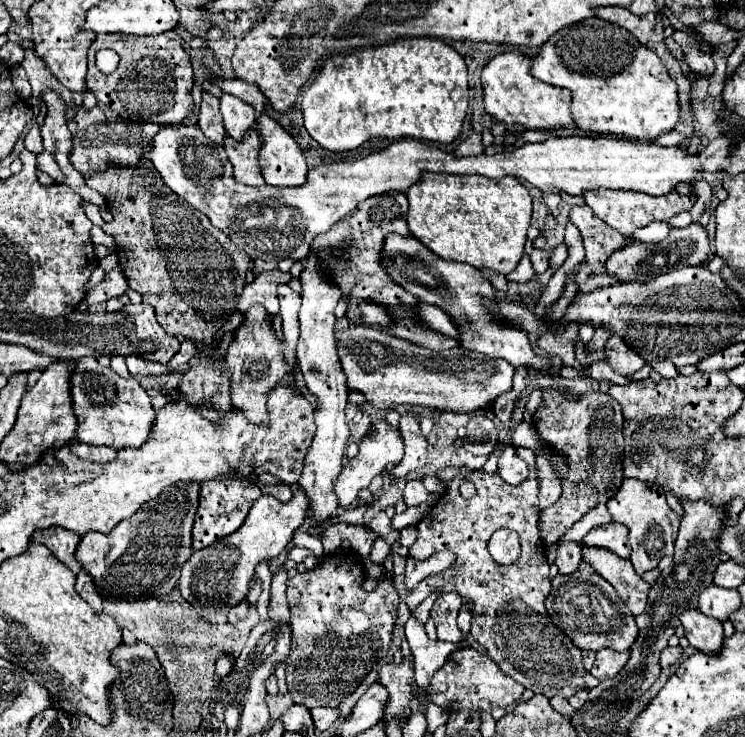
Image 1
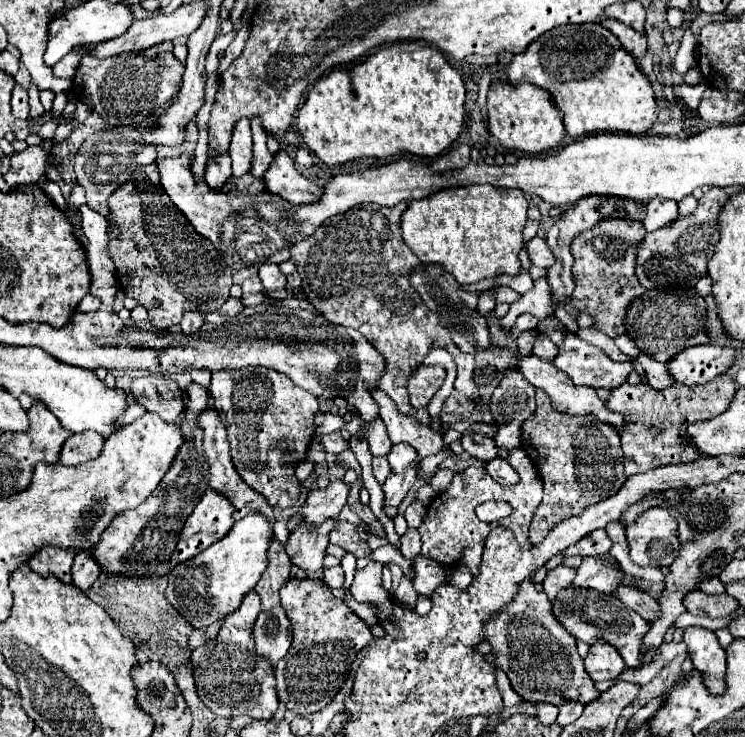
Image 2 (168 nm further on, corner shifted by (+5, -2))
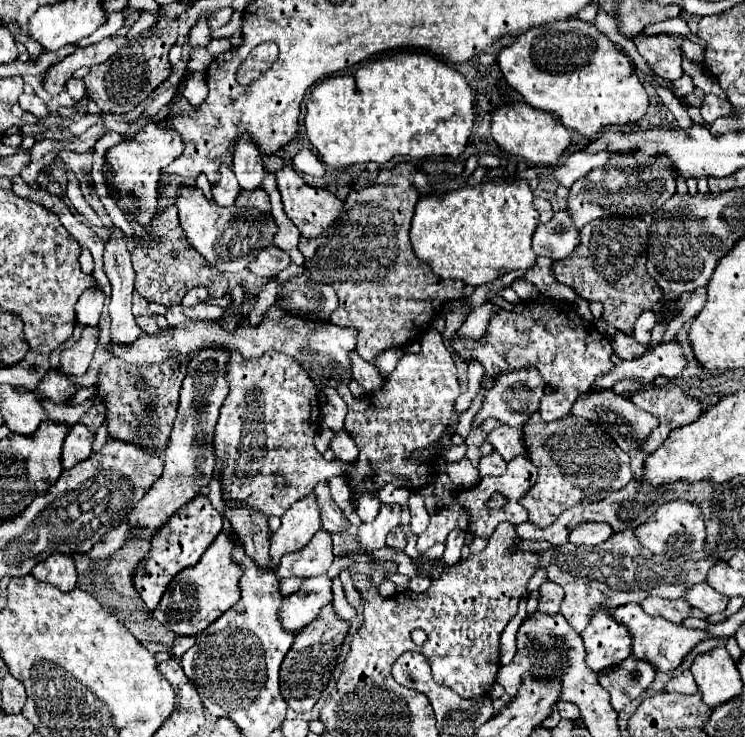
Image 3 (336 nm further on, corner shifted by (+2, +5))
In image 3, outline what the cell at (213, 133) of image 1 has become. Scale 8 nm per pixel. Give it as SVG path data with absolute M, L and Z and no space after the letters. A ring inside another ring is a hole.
M221 168L221 180L213 186L213 200L219 206L233 206L235 196L239 196L241 188L235 180L235 174L229 168Z

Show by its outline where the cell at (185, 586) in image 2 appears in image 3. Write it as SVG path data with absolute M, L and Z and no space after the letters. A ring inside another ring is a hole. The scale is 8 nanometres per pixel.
M221 532L197 562L197 566L185 568L171 580L157 610L153 612L153 618L177 636L197 636L223 612L227 612L227 608L237 604L241 572L239 566L231 562L231 548L235 548L235 542L235 536Z

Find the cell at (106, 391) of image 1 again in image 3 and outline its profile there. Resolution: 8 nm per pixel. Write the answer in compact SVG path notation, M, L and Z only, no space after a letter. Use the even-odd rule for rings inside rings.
M49 370L43 376L43 380L37 384L37 388L41 394L45 394L53 402L61 402L61 404L69 404L71 396L73 396L73 384L69 384L69 376L65 376L59 370Z

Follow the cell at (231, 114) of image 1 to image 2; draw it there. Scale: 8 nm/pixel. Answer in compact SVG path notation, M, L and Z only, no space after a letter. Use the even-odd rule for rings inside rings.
M244 117L234 127L232 141L230 141L230 157L232 157L232 173L236 177L250 171L250 165L252 165L252 131L250 131L250 121Z

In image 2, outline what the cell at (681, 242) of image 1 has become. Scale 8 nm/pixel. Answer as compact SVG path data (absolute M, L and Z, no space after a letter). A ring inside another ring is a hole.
M710 189L698 201L696 213L688 217L678 217L670 225L648 233L636 247L636 277L646 289L664 287L672 283L696 285L696 281L706 273L706 263L714 253L718 241L718 213L726 203L728 195L722 189Z

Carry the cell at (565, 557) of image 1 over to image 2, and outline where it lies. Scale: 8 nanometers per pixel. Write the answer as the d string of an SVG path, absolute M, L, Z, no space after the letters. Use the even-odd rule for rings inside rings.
M566 565L554 567L554 569L546 575L546 579L544 579L544 591L546 591L548 599L552 601L560 589L568 587L568 585L574 581L574 577L576 577L576 569L566 567Z

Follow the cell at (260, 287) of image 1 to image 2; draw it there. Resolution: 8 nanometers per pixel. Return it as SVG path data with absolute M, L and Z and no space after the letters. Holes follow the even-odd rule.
M230 297L230 299L228 299L216 313L208 313L208 315L206 315L206 321L210 321L210 323L224 323L224 321L232 319L234 315L242 313L242 309L244 309L242 299L238 299L238 297Z

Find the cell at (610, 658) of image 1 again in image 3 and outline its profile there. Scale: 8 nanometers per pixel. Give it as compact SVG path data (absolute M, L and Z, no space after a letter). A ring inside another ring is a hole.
M597 612L579 636L585 642L587 666L593 672L603 672L631 656L629 630L607 612Z

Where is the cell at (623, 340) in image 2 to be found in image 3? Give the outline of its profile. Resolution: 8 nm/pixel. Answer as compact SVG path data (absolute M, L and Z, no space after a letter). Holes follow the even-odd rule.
M643 312L639 318L637 318L637 324L635 324L635 332L633 332L633 338L641 344L649 344L651 340L651 330L655 326L655 312Z

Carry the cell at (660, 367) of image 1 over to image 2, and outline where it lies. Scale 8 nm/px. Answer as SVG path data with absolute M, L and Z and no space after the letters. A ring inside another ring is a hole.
M568 333L564 343L558 347L554 365L564 371L574 385L612 389L626 381L628 373L636 367L636 359L616 363L600 347L588 345Z

